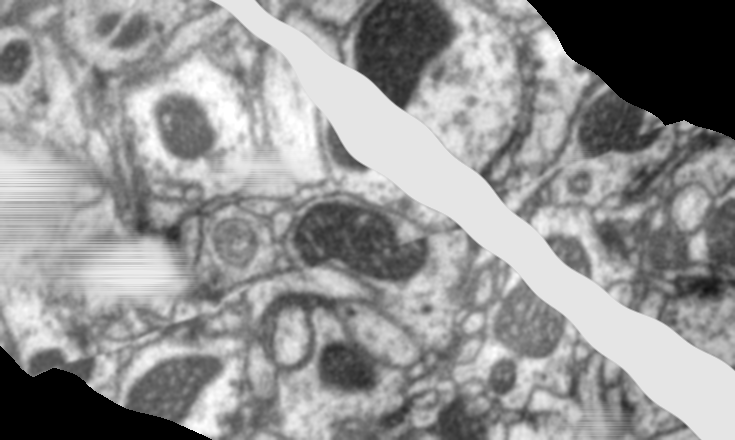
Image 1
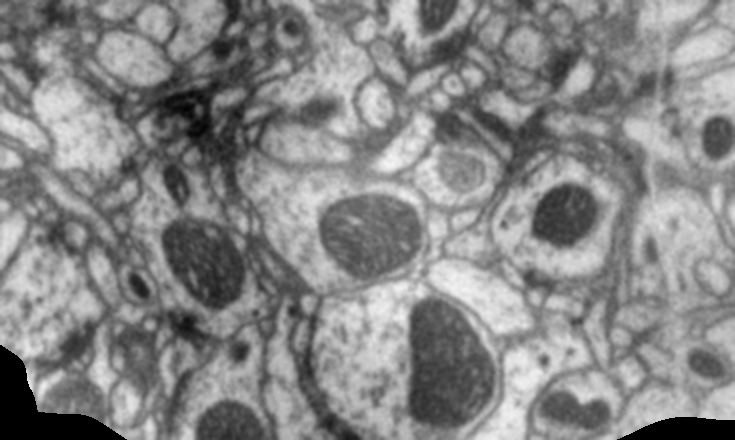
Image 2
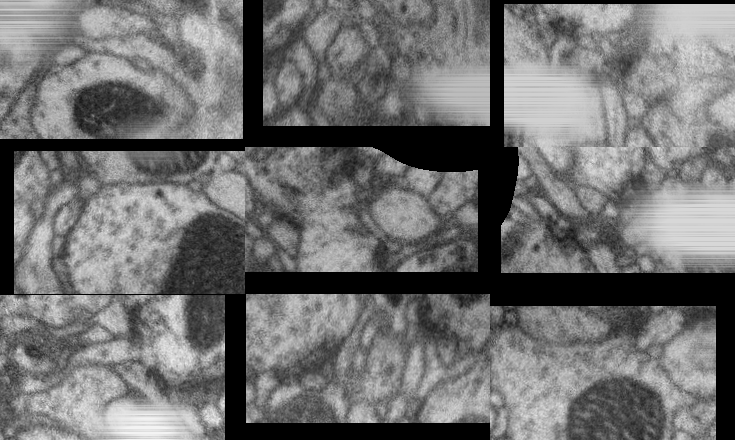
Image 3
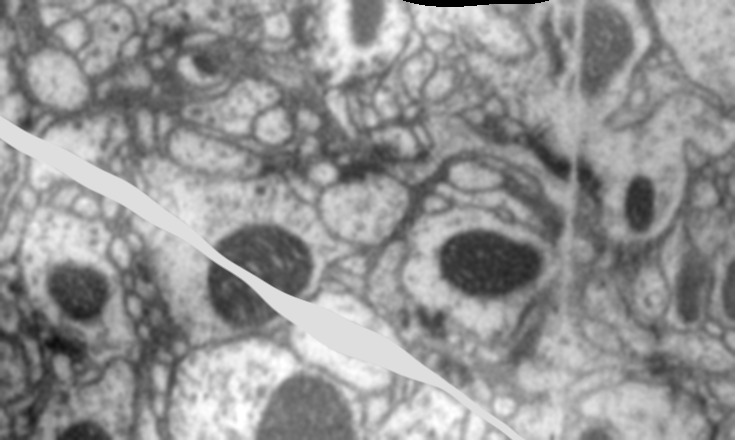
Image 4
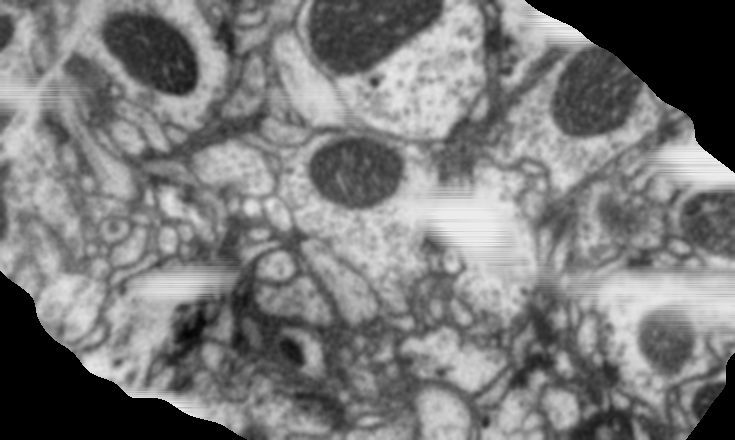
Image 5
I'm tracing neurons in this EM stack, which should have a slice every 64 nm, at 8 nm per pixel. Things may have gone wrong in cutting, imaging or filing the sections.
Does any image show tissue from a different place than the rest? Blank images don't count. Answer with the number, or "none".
none

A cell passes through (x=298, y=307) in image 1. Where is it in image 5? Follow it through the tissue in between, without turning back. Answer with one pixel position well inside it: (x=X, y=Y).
(x=275, y=266)

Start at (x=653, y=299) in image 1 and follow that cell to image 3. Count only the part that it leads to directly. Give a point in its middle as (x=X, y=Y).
(x=600, y=254)

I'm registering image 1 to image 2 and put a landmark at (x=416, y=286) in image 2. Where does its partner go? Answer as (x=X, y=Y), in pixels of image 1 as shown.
(x=342, y=178)

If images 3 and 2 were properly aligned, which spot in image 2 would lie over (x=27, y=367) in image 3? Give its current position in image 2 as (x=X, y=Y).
(x=288, y=48)

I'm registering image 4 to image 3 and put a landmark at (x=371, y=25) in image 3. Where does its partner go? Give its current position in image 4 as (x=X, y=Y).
(x=465, y=66)

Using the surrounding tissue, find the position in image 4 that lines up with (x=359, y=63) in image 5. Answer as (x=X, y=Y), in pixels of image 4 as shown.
(x=282, y=401)

